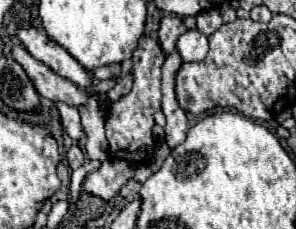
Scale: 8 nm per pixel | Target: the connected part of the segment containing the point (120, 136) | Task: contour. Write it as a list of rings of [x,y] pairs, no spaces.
[[[143,36],[139,40],[137,50],[133,52],[133,62],[133,88],[125,98],[111,104],[105,130],[111,154],[115,158],[123,158],[129,162],[145,162],[151,158],[155,146],[151,128],[153,114],[161,108],[161,66],[165,62],[165,54],[157,40]]]

